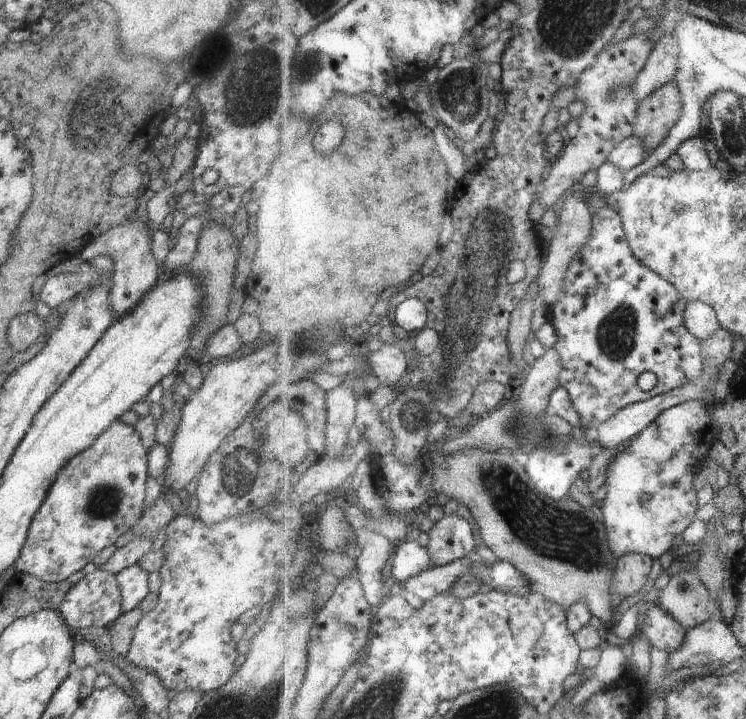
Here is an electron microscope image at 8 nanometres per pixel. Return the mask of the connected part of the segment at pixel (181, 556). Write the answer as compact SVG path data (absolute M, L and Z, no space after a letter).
M264 509L214 524L204 524L198 516L180 516L174 518L165 530L166 542L161 550L166 553L166 560L159 570L162 586L157 592L157 604L140 618L125 658L144 672L154 674L166 690L176 693L193 690L202 695L208 694L224 686L234 676L234 660L238 654L230 636L232 624L246 610L262 606L276 596L278 562L284 562L284 558L294 562L292 582L295 589L301 581L303 553L294 551L294 548L299 547L292 526L290 530L284 530L284 526L272 522L272 513L267 514Z

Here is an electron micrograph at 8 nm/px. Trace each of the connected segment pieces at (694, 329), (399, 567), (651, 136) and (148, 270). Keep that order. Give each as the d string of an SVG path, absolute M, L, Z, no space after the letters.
M690 300L686 306L686 327L701 341L712 338L723 329L712 304L702 300Z
M404 541L396 548L392 573L401 584L430 570L434 564L429 548L418 542Z
M676 81L670 82L640 103L634 135L652 152L669 139L680 123L683 111L681 89Z
M140 208L134 219L110 228L75 254L76 258L84 262L101 255L110 256L113 261L113 275L108 294L110 294L110 310L114 312L115 319L124 318L126 312L132 312L138 306L138 302L142 302L142 296L152 292L152 288L163 276L152 254L152 239Z

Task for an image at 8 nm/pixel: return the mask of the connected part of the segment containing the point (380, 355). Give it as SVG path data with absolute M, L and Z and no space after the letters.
M400 339L393 344L384 344L378 352L372 353L372 366L381 385L396 389L396 384L408 374L410 367L409 357L402 348Z

